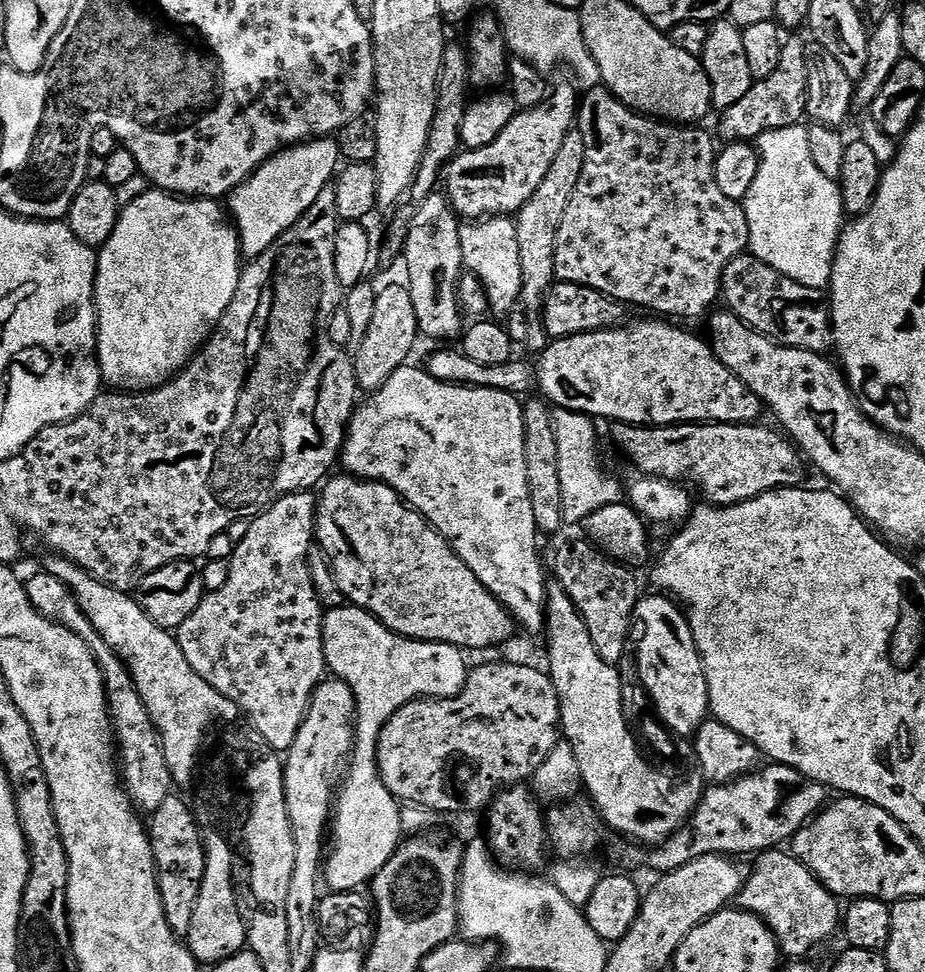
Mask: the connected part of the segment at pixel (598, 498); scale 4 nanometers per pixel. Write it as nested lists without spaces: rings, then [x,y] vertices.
[[[556,408],[551,415],[558,446],[558,478],[561,479],[563,523],[568,526],[580,526],[587,516],[594,514],[594,510],[602,510],[602,506],[607,504],[621,503],[622,484],[620,488],[619,482],[611,480],[600,465],[600,456],[596,453],[597,425],[589,417],[565,408]]]

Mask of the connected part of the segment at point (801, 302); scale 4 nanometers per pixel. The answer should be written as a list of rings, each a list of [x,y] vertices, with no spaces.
[[[735,256],[720,275],[720,290],[727,311],[783,348],[824,354],[833,347],[832,313],[825,293],[784,277],[756,256]]]

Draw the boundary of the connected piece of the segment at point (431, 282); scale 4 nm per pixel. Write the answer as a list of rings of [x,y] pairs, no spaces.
[[[437,190],[431,192],[425,200],[419,201],[415,205],[416,213],[413,214],[412,220],[410,219],[410,223],[408,224],[408,238],[404,241],[404,250],[402,253],[402,260],[405,260],[408,263],[408,280],[406,279],[406,287],[408,289],[408,293],[410,294],[410,302],[414,302],[414,314],[415,320],[418,322],[418,326],[420,327],[419,335],[421,337],[428,337],[432,340],[444,340],[440,342],[448,342],[448,340],[454,336],[459,337],[462,332],[462,327],[460,328],[460,272],[462,273],[462,269],[464,268],[464,259],[462,258],[462,242],[460,241],[460,233],[458,231],[458,217],[455,212],[452,211],[451,204],[448,203],[448,197],[445,195],[443,191]]]

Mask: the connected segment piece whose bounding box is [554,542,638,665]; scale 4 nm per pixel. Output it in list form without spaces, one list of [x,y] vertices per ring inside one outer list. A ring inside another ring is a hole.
[[[587,542],[581,544],[568,544],[556,556],[555,583],[562,586],[576,609],[580,611],[580,617],[584,619],[586,630],[598,654],[608,664],[619,665],[624,656],[624,647],[628,644],[628,627],[633,627],[632,612],[636,608],[638,593],[636,593],[636,580],[631,571],[623,564],[617,564],[615,560],[608,559],[599,548],[592,547]]]

